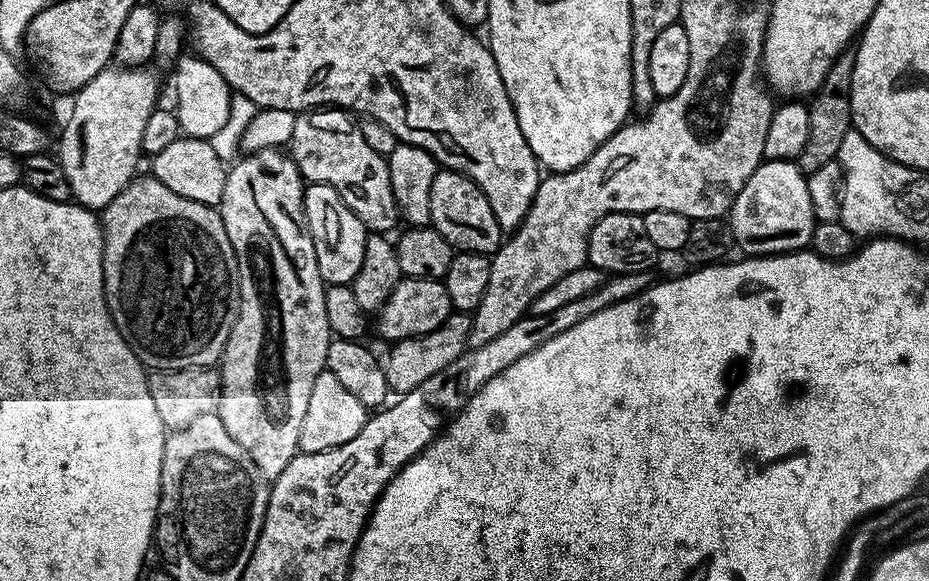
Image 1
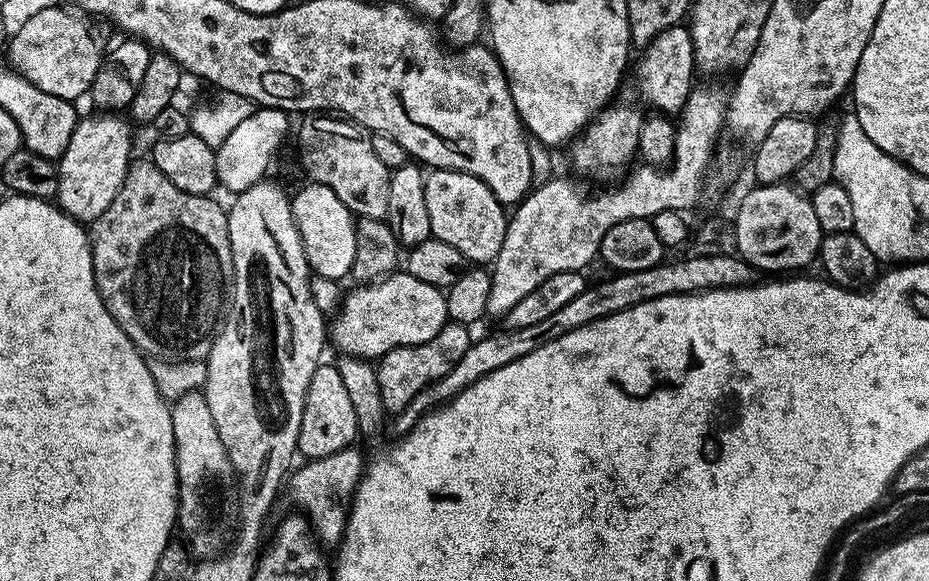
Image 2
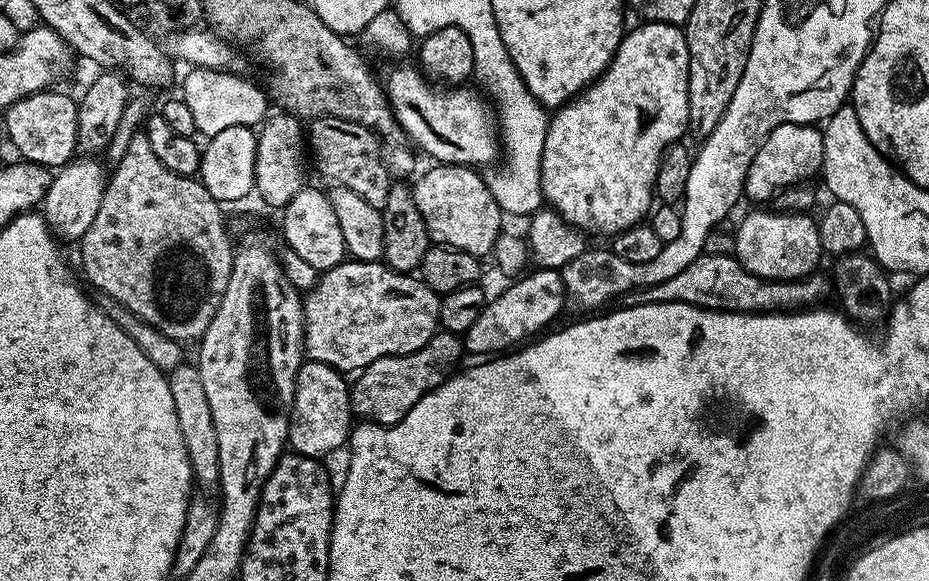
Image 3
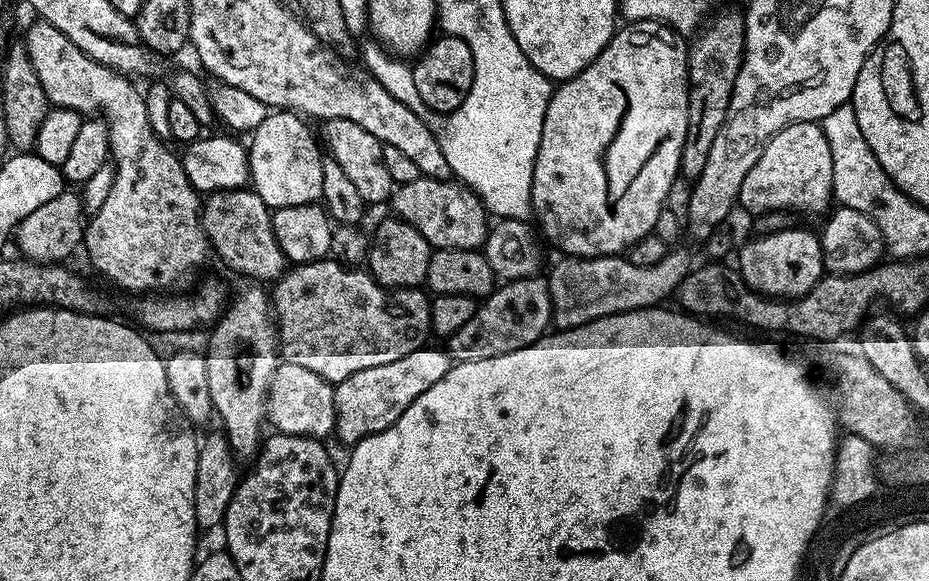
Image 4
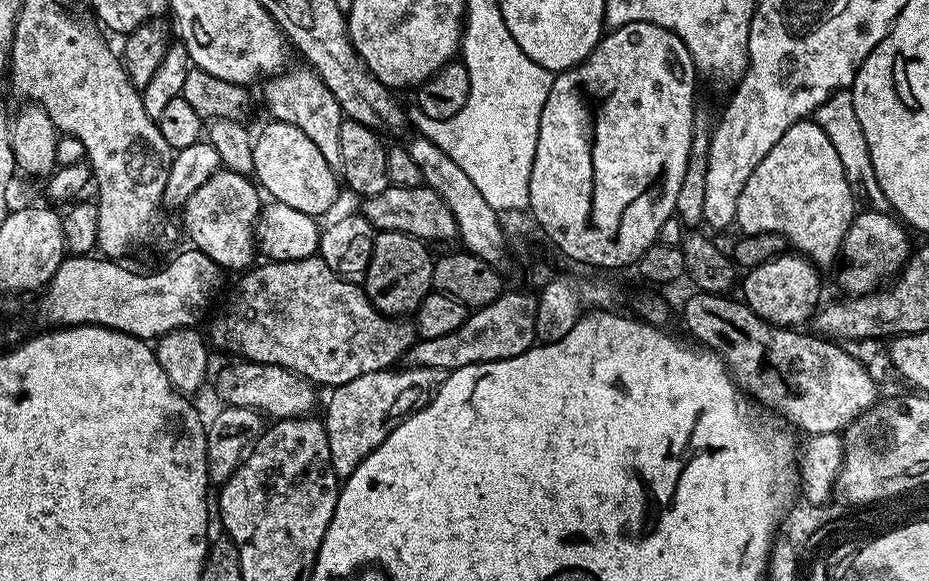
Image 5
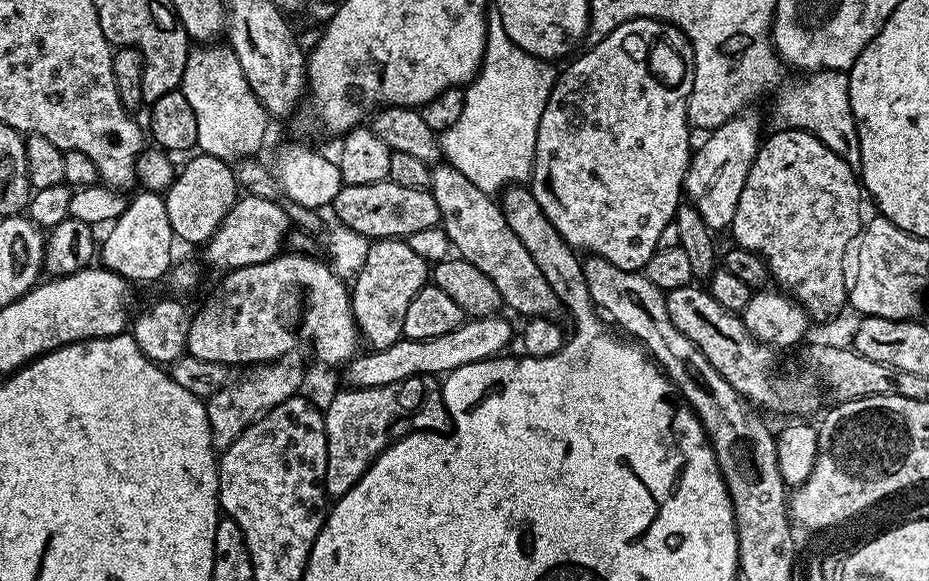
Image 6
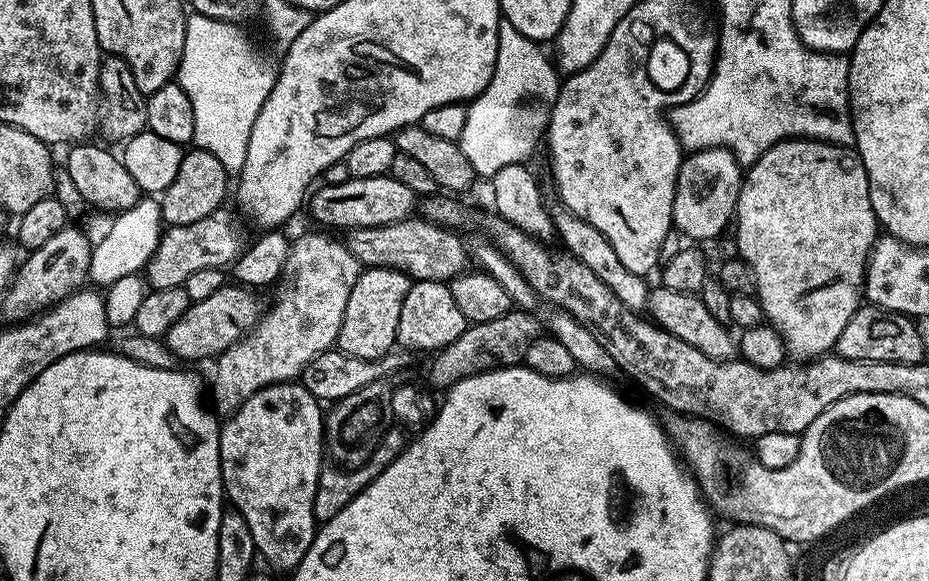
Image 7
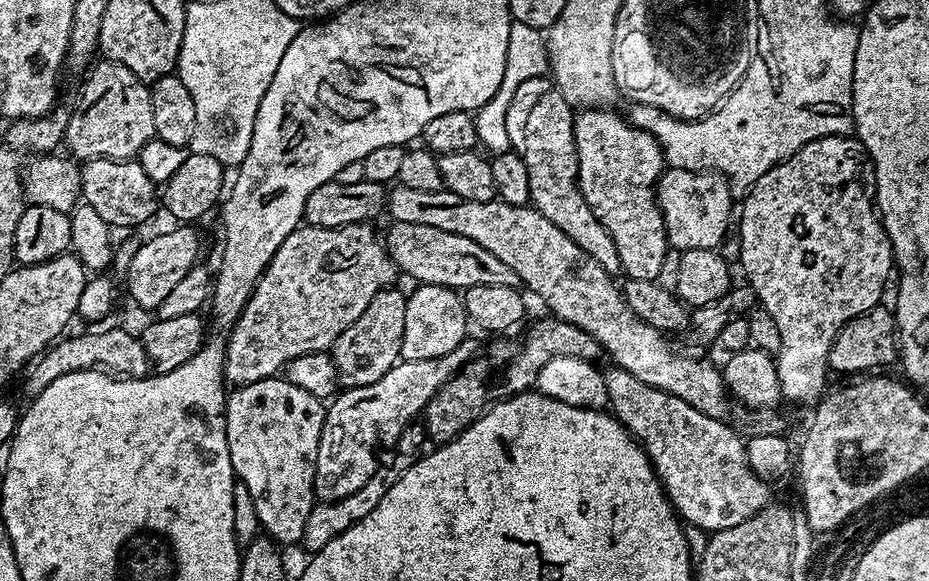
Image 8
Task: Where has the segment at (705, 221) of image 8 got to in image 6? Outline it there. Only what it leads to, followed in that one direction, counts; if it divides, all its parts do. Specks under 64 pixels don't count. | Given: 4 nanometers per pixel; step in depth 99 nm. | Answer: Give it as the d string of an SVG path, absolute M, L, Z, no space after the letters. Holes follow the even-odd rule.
M741 114L734 120L727 120L721 128L711 129L708 141L700 149L691 153L688 172L684 175L686 196L709 226L716 230L731 229L734 214L738 212L738 198L742 198L742 186L746 186L746 178L750 166L756 157L758 139L756 140L756 120L749 114Z

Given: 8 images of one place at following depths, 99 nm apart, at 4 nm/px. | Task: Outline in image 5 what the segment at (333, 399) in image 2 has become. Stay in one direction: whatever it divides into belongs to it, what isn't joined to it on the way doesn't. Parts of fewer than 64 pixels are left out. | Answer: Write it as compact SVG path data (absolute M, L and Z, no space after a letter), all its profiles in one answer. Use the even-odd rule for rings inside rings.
M239 362L228 364L216 376L216 396L233 408L254 408L273 421L289 420L295 416L311 417L316 408L317 385L297 372L273 364Z

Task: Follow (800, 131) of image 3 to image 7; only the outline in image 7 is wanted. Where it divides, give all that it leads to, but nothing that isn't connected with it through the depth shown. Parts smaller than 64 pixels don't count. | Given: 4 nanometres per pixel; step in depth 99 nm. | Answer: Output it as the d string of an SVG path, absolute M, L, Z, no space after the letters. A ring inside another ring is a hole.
M793 138L778 142L773 148L762 153L743 173L736 203L734 227L740 251L739 258L753 268L754 277L757 278L755 297L760 302L763 319L780 333L780 337L784 339L786 345L787 355L797 361L807 362L817 356L831 353L838 342L838 334L842 334L842 330L846 327L846 322L850 322L852 315L862 307L864 271L868 265L868 255L872 253L872 247L878 235L878 221L870 202L870 186L868 185L866 166L862 162L859 152L843 144L830 144L822 140Z

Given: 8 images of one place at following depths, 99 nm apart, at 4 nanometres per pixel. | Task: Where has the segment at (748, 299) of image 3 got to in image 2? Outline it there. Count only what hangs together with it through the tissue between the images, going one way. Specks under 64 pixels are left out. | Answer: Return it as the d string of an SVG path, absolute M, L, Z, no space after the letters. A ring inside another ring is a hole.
M688 254L685 260L665 259L661 263L650 266L650 270L617 272L609 275L609 280L604 280L601 284L594 285L593 288L592 285L586 286L582 294L578 294L578 298L574 298L567 306L562 306L562 310L550 314L550 318L545 318L544 321L534 326L499 330L500 332L494 333L493 336L484 336L481 340L480 337L473 339L466 354L462 354L462 359L454 366L454 370L450 370L450 374L442 374L442 378L426 385L395 417L397 433L409 432L424 413L453 400L462 390L478 382L478 378L488 376L494 370L538 350L538 346L546 346L546 342L554 342L554 338L562 338L562 334L570 330L578 330L595 320L605 320L607 316L613 316L622 310L630 310L654 298L666 298L687 292L705 292L711 288L747 286L753 283L754 276L752 275L754 275L752 265L740 259L739 255L710 258L695 254Z

